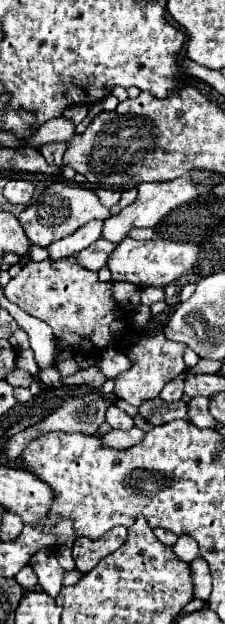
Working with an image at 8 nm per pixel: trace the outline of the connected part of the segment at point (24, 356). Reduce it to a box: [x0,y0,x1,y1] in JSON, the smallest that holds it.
[17,353,39,373]

